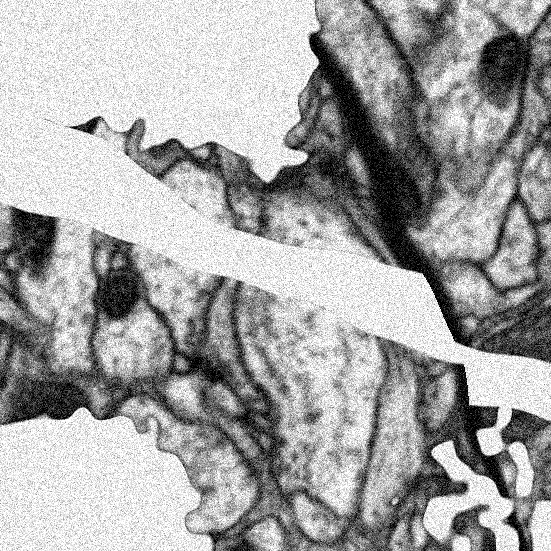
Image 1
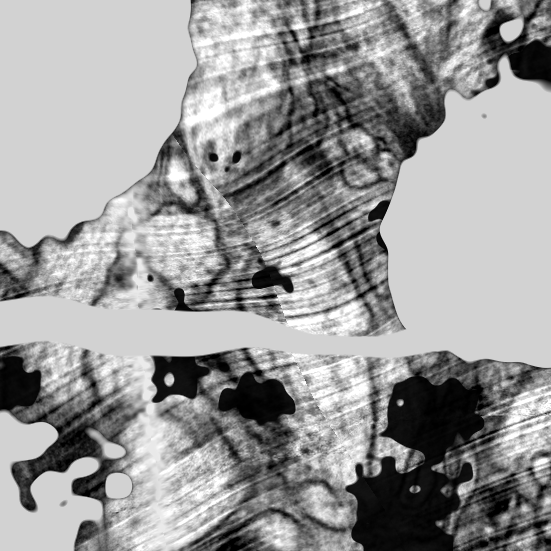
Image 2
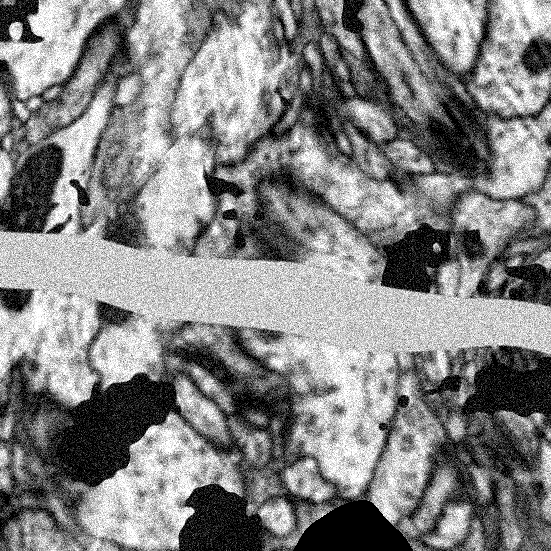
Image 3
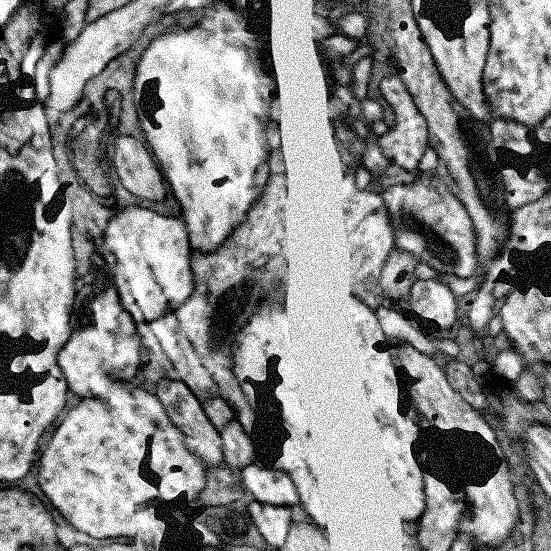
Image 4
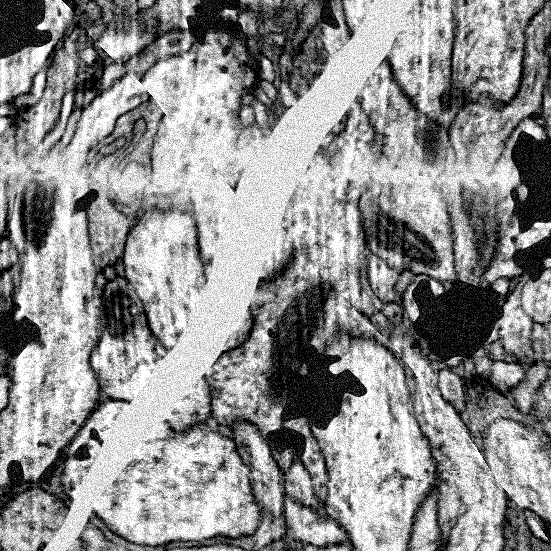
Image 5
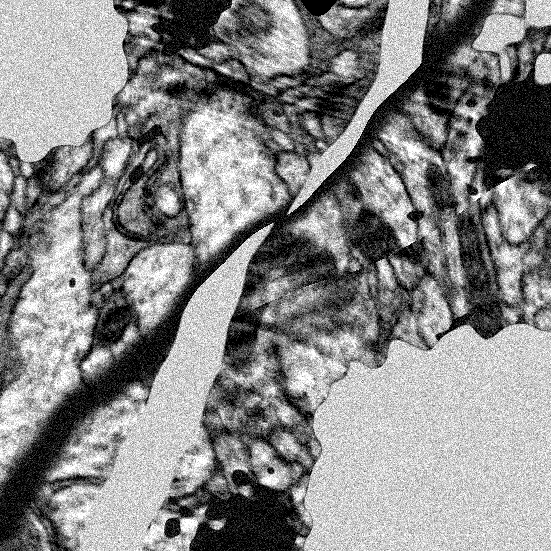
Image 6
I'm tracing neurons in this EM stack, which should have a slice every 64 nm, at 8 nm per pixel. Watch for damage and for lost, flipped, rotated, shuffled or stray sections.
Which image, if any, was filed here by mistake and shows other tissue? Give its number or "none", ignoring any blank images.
none

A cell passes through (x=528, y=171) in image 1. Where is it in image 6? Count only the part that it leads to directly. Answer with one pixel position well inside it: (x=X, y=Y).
(x=520, y=194)

